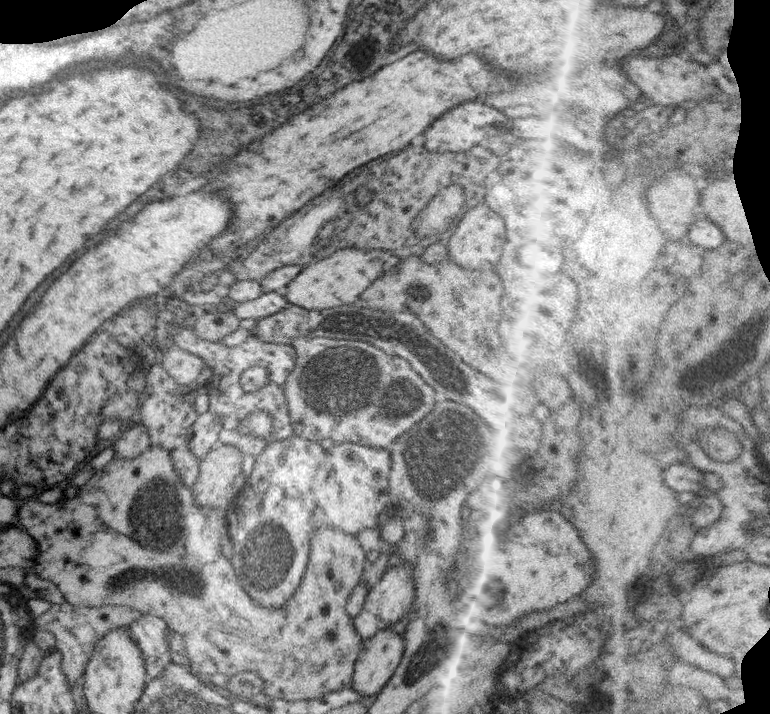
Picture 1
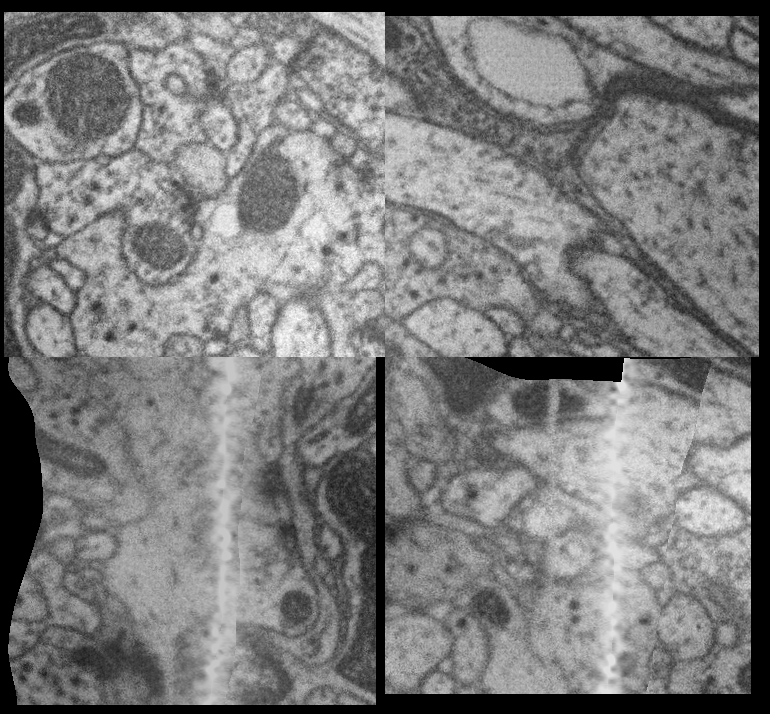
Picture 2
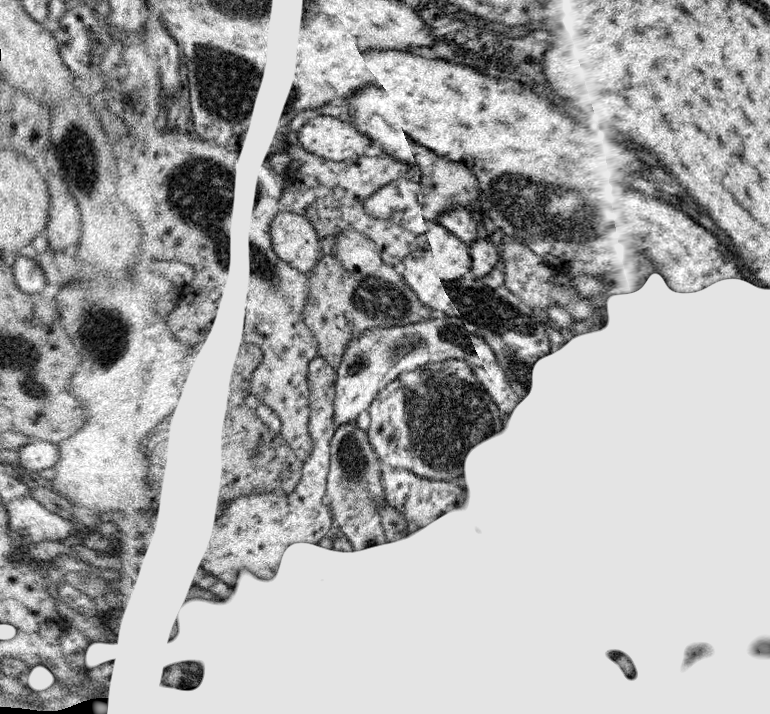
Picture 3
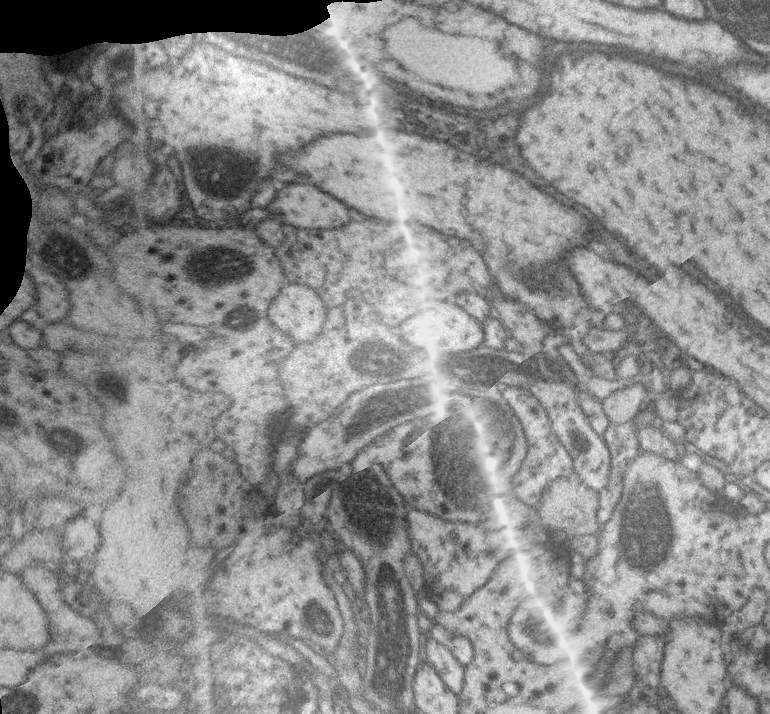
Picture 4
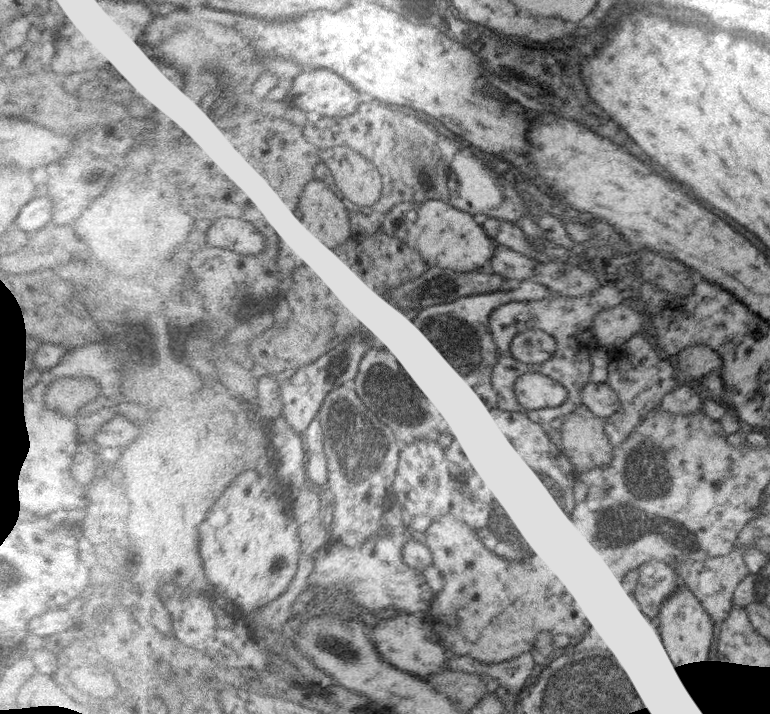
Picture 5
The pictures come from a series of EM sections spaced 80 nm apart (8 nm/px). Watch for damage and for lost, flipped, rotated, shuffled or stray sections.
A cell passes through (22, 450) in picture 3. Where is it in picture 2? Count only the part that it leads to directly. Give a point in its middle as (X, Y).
(96, 546)

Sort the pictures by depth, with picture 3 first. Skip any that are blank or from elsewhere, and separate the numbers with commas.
3, 4, 2, 1, 5

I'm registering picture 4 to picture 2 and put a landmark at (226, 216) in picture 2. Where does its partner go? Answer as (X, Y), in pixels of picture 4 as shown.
(608, 562)

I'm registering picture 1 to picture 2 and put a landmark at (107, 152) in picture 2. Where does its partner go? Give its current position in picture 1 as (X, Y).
(320, 435)

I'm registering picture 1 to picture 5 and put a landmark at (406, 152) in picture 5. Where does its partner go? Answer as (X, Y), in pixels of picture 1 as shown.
(379, 200)

